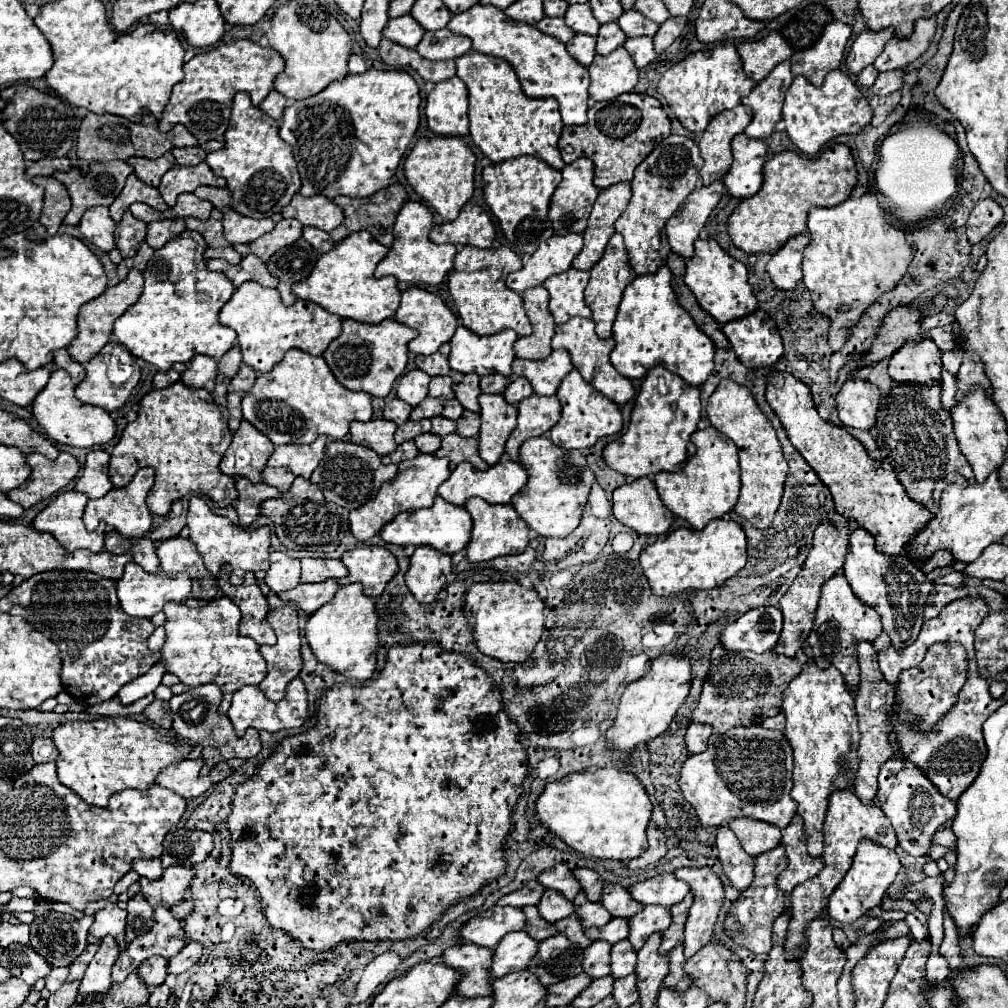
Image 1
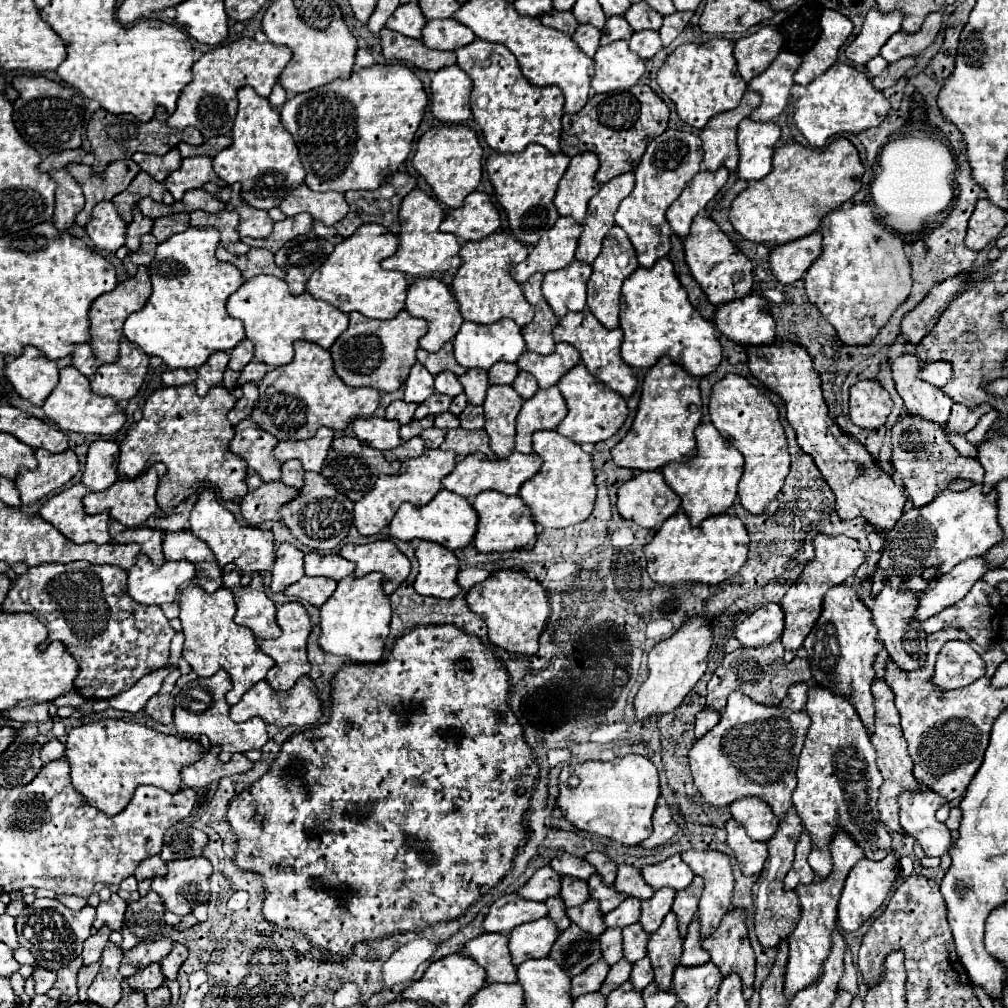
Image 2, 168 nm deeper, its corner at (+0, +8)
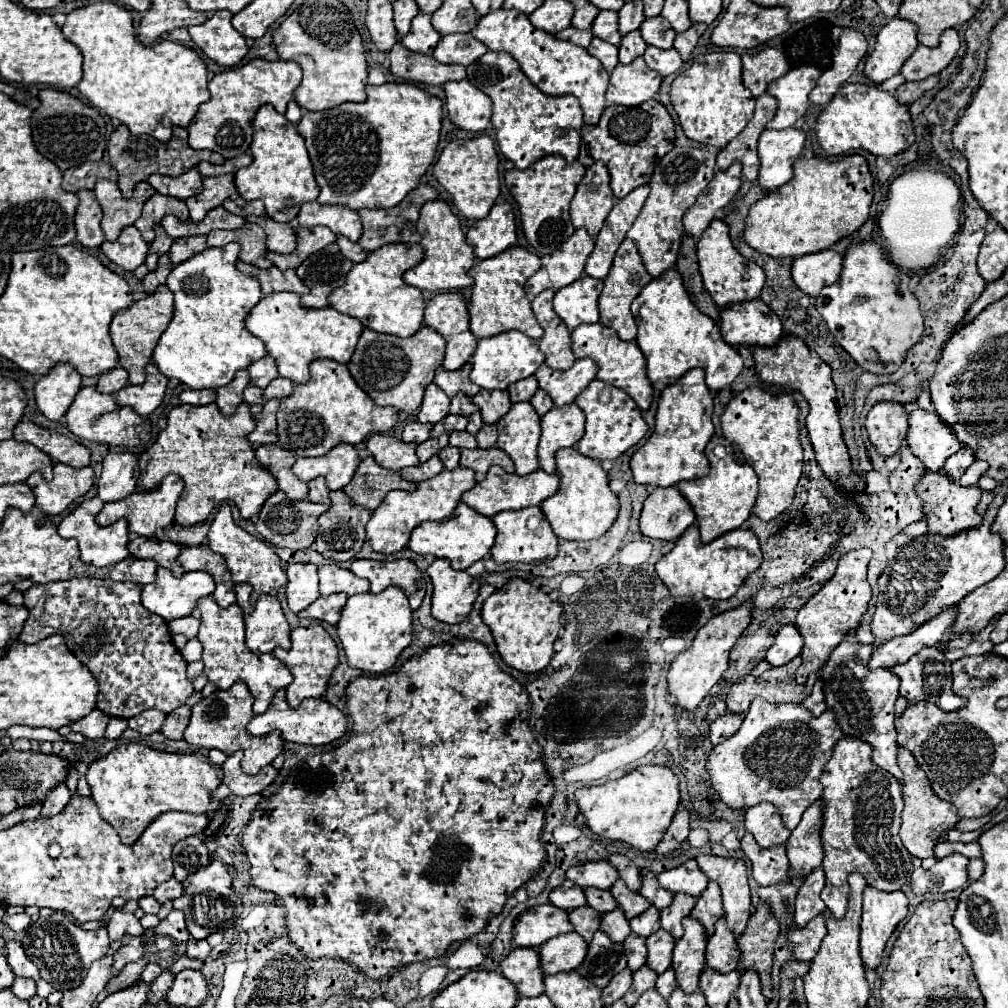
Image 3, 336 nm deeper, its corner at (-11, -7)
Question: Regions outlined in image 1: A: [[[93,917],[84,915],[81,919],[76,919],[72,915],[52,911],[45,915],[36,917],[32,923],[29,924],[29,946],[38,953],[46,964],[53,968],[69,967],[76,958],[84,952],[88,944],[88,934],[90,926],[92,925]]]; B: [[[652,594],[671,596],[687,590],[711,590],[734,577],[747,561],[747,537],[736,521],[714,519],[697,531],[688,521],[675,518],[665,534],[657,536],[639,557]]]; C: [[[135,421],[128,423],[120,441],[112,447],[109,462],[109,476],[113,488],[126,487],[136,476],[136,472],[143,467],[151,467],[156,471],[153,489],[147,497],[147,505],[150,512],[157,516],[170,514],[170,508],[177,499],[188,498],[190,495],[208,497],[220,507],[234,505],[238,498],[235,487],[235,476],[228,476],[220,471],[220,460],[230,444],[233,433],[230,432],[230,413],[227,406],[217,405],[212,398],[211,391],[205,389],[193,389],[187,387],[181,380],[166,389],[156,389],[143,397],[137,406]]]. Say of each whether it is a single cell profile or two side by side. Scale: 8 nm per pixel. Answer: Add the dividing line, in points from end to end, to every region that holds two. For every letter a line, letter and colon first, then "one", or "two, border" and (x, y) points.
A: one
B: one
C: one

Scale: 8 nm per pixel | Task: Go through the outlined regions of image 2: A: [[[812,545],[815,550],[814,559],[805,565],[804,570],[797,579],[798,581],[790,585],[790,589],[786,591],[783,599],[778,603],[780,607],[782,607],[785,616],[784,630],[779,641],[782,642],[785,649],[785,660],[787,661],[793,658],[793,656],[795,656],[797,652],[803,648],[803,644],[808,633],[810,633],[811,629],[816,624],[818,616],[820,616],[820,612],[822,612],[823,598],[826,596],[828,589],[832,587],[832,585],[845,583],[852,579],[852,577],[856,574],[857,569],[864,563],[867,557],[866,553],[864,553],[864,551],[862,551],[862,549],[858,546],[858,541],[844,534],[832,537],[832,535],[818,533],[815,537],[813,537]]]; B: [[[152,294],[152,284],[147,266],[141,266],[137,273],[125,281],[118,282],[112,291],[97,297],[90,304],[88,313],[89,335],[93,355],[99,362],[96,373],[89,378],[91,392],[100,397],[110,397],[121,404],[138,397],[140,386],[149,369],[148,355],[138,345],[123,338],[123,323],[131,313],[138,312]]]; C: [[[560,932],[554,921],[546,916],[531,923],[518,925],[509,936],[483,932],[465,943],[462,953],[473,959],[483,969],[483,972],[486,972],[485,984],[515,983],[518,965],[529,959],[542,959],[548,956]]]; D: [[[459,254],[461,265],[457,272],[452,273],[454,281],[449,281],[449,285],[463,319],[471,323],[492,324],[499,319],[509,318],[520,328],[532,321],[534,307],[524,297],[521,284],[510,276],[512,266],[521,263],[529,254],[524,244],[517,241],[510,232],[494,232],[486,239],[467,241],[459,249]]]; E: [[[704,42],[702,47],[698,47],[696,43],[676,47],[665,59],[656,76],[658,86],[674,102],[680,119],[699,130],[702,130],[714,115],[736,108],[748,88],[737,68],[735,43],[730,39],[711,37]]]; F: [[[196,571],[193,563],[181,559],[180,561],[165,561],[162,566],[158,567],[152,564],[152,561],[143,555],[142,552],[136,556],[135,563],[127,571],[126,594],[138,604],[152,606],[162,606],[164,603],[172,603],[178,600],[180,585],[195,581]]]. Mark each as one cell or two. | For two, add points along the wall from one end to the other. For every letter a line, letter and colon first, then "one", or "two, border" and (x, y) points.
A: one
B: two, border (123, 339), (118, 343), (115, 359), (112, 362), (100, 363)
C: two, border (509, 936), (507, 947), (510, 961), (516, 967)
D: one
E: one
F: one

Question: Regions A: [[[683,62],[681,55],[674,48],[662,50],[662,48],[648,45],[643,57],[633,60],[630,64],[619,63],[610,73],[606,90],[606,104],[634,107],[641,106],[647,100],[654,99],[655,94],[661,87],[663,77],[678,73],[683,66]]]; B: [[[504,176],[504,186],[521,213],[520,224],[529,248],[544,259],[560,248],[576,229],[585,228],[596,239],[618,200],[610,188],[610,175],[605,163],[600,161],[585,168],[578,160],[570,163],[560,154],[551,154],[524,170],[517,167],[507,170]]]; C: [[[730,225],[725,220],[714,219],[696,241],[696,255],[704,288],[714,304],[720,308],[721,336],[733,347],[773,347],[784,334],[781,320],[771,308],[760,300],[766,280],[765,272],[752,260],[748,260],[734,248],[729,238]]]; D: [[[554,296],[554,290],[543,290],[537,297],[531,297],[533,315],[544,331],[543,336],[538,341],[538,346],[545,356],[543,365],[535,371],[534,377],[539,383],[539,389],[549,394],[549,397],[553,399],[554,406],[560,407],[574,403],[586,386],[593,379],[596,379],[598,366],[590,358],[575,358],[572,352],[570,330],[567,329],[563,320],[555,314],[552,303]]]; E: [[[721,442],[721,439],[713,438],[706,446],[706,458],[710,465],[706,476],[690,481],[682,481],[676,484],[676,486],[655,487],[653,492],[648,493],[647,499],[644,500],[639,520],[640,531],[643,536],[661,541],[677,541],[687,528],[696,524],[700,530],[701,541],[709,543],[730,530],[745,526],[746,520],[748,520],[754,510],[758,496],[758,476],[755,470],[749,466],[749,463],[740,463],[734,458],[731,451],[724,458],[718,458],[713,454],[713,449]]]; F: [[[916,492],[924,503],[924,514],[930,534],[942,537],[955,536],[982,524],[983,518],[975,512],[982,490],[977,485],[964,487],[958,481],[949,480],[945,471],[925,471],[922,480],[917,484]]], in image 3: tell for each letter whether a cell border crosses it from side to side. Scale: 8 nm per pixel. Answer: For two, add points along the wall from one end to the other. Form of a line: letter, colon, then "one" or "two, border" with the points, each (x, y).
A: two, border (643, 57), (644, 61), (662, 77)
B: two, border (587, 168), (576, 185), (569, 202), (568, 212), (572, 226), (575, 229)
C: two, border (759, 298), (729, 303), (720, 309)
D: two, border (575, 358), (567, 369), (555, 369), (543, 363)
E: two, border (676, 486), (691, 506), (695, 516), (695, 523)
F: one

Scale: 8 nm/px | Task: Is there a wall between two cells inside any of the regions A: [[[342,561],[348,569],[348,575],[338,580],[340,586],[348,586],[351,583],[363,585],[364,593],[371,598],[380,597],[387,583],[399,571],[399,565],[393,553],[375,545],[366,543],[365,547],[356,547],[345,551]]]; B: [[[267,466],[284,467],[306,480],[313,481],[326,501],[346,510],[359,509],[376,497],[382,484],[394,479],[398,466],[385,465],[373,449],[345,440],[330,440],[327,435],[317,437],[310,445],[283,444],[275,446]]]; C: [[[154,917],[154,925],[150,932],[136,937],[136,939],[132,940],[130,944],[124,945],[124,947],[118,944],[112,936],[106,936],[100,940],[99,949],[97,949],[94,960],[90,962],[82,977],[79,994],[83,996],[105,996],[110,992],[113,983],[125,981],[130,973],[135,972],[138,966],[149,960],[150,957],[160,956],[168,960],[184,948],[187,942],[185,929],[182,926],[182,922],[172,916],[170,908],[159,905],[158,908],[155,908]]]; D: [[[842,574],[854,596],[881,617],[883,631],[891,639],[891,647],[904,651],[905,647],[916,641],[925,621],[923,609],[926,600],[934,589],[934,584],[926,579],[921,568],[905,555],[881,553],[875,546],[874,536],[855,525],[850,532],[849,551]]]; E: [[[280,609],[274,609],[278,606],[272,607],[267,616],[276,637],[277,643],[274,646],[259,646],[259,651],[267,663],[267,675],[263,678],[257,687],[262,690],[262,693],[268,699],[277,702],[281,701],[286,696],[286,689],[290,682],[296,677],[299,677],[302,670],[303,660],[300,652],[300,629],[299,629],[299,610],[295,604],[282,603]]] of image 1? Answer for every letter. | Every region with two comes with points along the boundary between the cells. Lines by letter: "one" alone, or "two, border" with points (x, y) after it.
A: one
B: two, border (330, 440), (324, 446), (324, 454), (309, 479)
C: two, border (122, 946), (110, 970), (110, 977), (113, 982)
D: one
E: one

